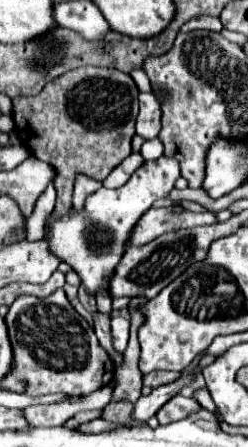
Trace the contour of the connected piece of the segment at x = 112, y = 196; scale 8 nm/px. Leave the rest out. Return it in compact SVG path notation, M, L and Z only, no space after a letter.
M159 157L155 161L145 161L123 187L101 187L99 191L87 195L83 209L71 209L61 217L49 213L45 217L45 241L49 243L49 251L63 263L71 265L71 269L81 277L81 285L89 295L97 297L101 291L109 293L109 277L123 259L137 221L157 199L165 199L169 195L179 177L179 161Z

